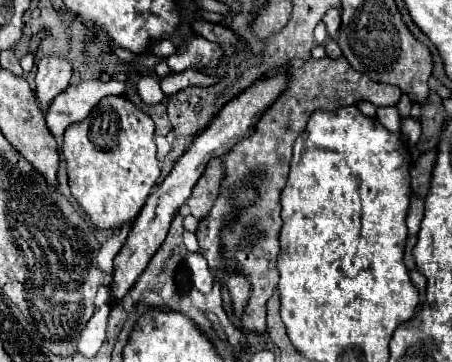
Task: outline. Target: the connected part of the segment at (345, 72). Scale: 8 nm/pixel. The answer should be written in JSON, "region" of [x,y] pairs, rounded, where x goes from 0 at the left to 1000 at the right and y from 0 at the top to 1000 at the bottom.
{"region":[[[763,155],[737,160],[684,160],[675,171],[648,171],[635,188],[639,227],[635,243],[617,260],[617,271],[582,309],[577,331],[564,348],[564,365],[533,392],[524,392],[498,425],[498,464],[502,464],[502,503],[533,503],[542,481],[560,470],[577,470],[577,503],[569,503],[569,558],[551,564],[542,580],[524,580],[524,602],[489,635],[489,702],[507,735],[520,735],[533,757],[546,762],[555,779],[555,818],[542,840],[542,862],[524,878],[511,851],[511,818],[498,796],[493,812],[493,856],[502,862],[507,884],[542,923],[586,923],[586,834],[604,812],[617,779],[613,751],[613,702],[617,702],[617,641],[622,641],[622,525],[635,503],[639,453],[644,453],[644,414],[653,381],[670,365],[684,320],[697,304],[746,304],[763,293],[790,293],[799,276],[838,293],[874,293],[887,271],[887,249],[878,238],[856,238],[825,227],[808,204],[790,204],[763,171]]]}

